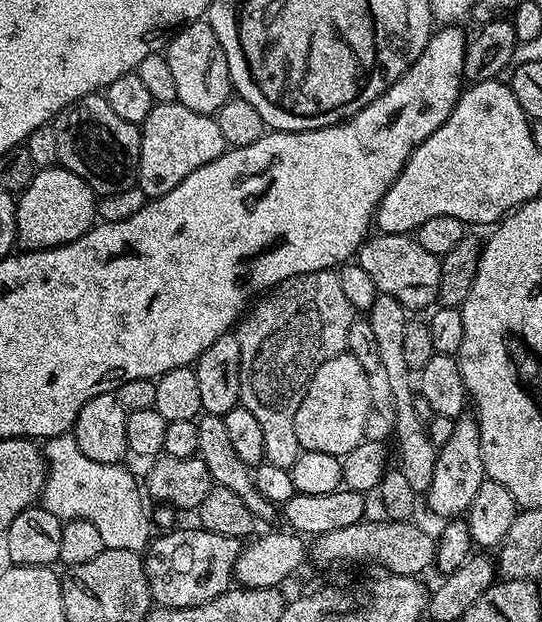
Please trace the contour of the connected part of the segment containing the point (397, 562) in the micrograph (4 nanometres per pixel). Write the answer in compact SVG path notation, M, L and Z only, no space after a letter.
M362 520L347 528L335 528L335 532L323 532L312 539L307 554L317 566L333 566L336 562L378 562L385 566L386 571L402 574L403 576L421 576L428 566L432 567L437 561L437 538L429 535L421 526L416 526L416 521L394 522L382 520L383 522L368 522Z

